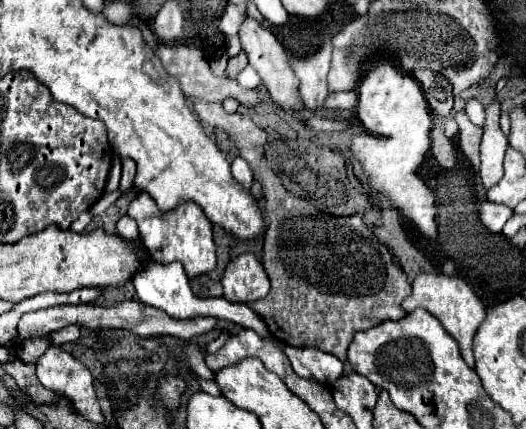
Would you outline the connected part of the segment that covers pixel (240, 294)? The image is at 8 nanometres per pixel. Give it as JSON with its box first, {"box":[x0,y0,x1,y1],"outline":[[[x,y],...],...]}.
{"box":[222,253,270,301],"outline":[[[242,253],[232,259],[222,277],[224,297],[228,301],[256,301],[268,295],[270,279],[254,253]]]}

